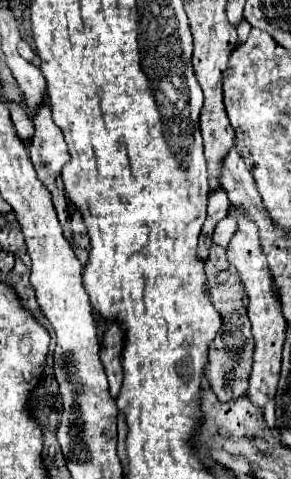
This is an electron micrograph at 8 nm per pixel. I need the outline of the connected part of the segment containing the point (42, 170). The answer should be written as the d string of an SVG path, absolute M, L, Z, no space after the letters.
M42 102L34 112L36 132L30 144L30 160L38 174L38 180L48 188L48 192L64 192L60 170L70 160L62 130L52 120L52 110L48 102Z

